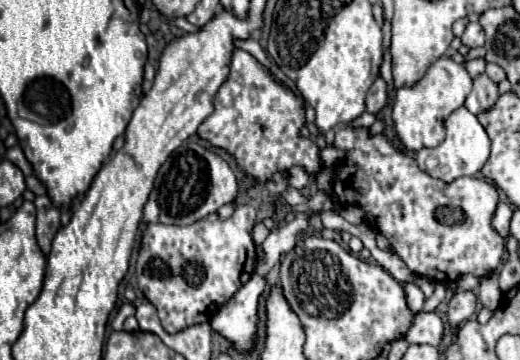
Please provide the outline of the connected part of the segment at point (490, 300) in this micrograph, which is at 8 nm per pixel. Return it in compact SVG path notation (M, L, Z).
M490 272L486 278L480 282L480 302L488 308L496 308L500 304L500 298L496 298L496 288L498 288L498 274Z

